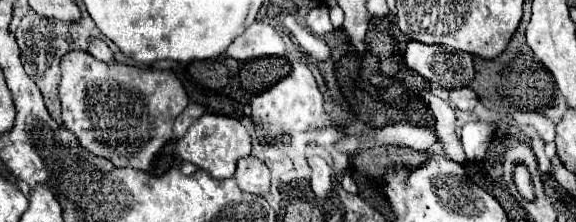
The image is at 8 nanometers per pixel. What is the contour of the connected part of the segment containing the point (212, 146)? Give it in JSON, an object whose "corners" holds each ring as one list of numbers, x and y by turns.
{"corners":[[205,113,177,141,177,155,183,161,189,161,189,163,197,165,199,169,207,171,215,179,227,179,227,177,233,177,237,159,251,155,251,147,253,147,251,135,237,119,225,117,225,115,215,115,215,113]]}

